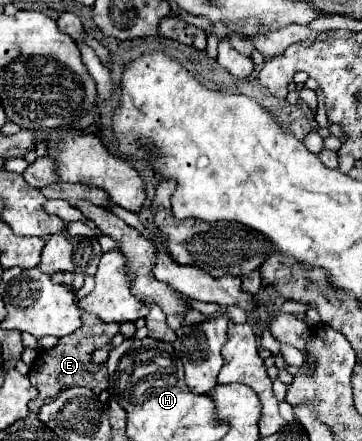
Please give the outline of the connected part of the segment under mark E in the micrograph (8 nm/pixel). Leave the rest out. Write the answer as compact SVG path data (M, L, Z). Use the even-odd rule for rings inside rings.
M82 312L82 326L80 326L80 330L76 330L76 332L72 332L68 336L62 336L58 340L58 344L52 350L48 350L46 354L42 354L36 360L36 364L32 366L30 382L36 386L38 398L34 398L28 404L30 412L38 414L40 408L46 402L58 398L58 394L62 390L72 388L72 386L86 386L86 388L94 390L94 394L104 392L108 388L108 370L106 370L106 364L94 364L92 362L92 354L94 354L94 350L108 346L118 332L120 332L120 324L118 322L102 322L94 314Z

